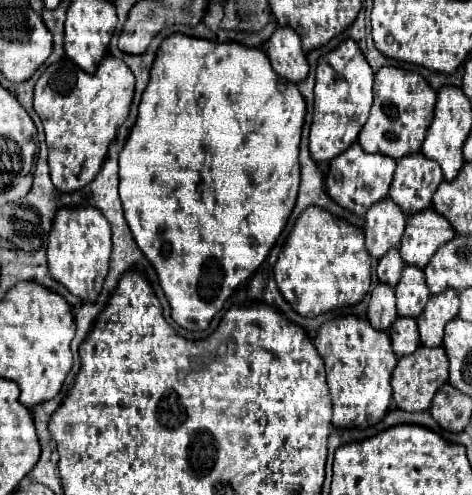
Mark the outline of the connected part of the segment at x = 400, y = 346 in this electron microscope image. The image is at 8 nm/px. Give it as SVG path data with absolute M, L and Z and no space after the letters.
M398 316L394 326L390 326L388 334L390 334L396 356L412 354L420 346L420 334L418 334L418 326L416 326L414 318Z

